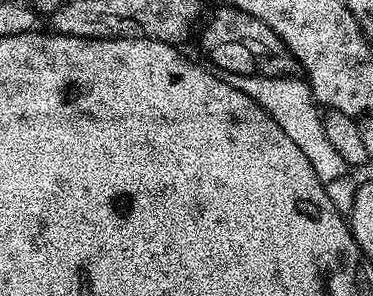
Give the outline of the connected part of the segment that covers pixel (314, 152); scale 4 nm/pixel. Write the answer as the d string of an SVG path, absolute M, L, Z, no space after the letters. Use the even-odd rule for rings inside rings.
M225 72L223 79L226 83L241 89L246 95L250 95L268 112L270 119L274 119L274 123L278 123L278 127L282 127L282 131L286 131L286 136L302 150L302 155L310 159L310 167L314 167L314 175L318 175L320 181L327 182L338 179L339 176L349 175L350 167L346 159L342 159L342 155L334 151L334 146L330 144L330 138L326 135L321 106L307 80L296 75L259 76L243 77L240 73Z

